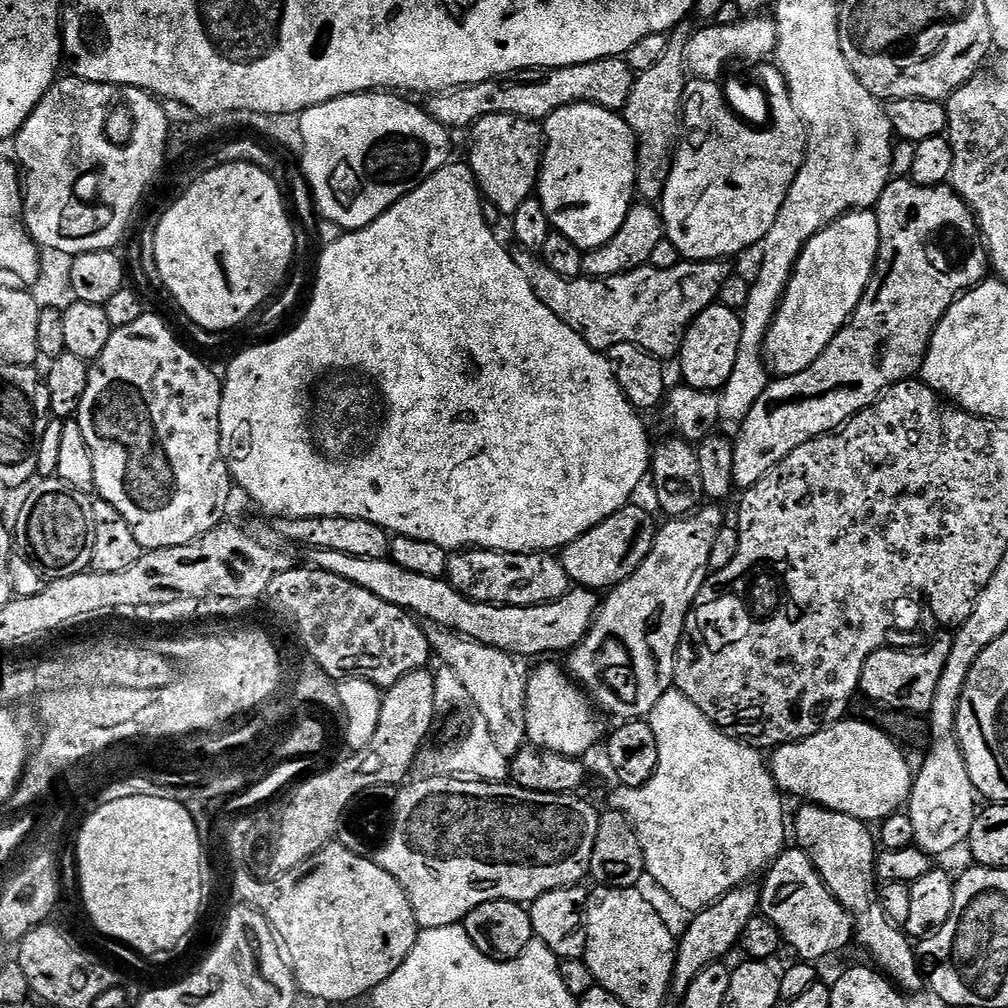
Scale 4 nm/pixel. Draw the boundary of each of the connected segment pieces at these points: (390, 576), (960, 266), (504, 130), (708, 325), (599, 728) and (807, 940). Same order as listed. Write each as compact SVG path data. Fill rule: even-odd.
M316 552L315 567L323 572L338 574L366 590L394 602L394 606L405 608L421 621L432 626L449 628L470 640L486 646L494 646L503 652L511 652L517 658L544 656L547 652L571 653L576 645L584 641L598 612L597 593L579 586L573 587L560 600L552 604L535 604L525 608L515 608L509 604L483 604L464 596L447 579L426 578L423 574L410 574L402 570L391 558L354 558L337 552Z
M911 178L893 179L882 194L878 215L881 229L886 230L887 247L900 248L900 250L890 250L892 261L888 264L888 273L885 274L876 297L872 301L869 299L861 303L856 309L856 315L844 325L844 329L833 338L828 349L812 363L812 367L793 376L773 379L768 389L764 391L764 399L752 408L748 419L742 425L744 433L738 438L735 437L734 440L736 484L739 487L742 486L741 489L753 488L759 480L766 478L766 474L770 474L770 470L774 470L786 457L794 454L798 446L843 428L859 412L864 412L872 404L877 404L888 389L904 383L905 380L913 379L923 369L924 358L928 354L928 344L931 343L932 335L936 333L937 326L950 310L950 306L989 275L990 257L976 213L955 188L922 186ZM908 216L938 216L940 220L948 222L946 256L928 258L936 266L942 266L938 272L944 272L948 276L942 278L940 274L930 270L928 278L922 278L922 274L916 272L916 268L908 268L908 254L906 254L908 252ZM946 278L950 278L952 282L960 282L960 286L954 290L954 284L950 284Z
M494 114L478 121L470 135L470 167L476 173L485 197L498 211L515 214L526 201L533 199L540 183L546 147L543 127L535 120L524 120L520 116Z
M719 302L711 304L693 322L684 337L684 347L681 348L678 357L680 368L684 371L683 383L690 388L699 388L701 392L723 389L734 374L743 330L744 322L737 309L728 308Z
M544 664L541 668L531 669L528 678L528 740L537 748L584 758L600 739L600 743L605 739L606 731L603 722L596 717L598 708L589 693L561 668L556 664Z
M792 846L781 852L767 876L768 881L765 882L760 892L762 915L770 922L774 922L774 926L778 926L778 930L784 936L785 945L789 949L792 947L804 960L820 960L823 956L832 956L835 952L842 951L851 940L853 943L854 917L852 913L844 908L835 893L828 888L823 877L820 876L819 869L803 848Z

